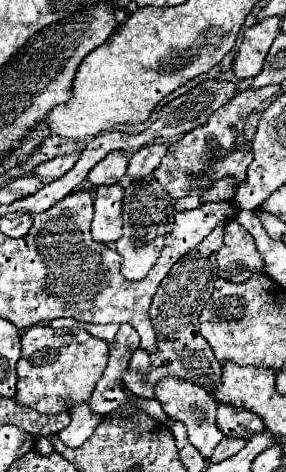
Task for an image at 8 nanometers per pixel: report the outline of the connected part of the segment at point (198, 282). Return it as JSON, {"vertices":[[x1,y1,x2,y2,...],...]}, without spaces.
{"vertices":[[220,223,194,251,190,251,186,257,182,257,170,273,162,279,158,291,154,293,152,305,150,305,150,319,156,331,158,339,158,353,150,353,150,371,138,379,136,371,126,369,122,381,124,385,138,397,151,399,154,395,154,387,162,377,174,373,180,379,192,381,196,385,202,385,204,389,212,389,212,385,220,379,222,365,216,361,210,345,204,341,198,329,198,317,204,309,204,303,210,299,210,293,214,289,216,275,216,253,222,245,224,235,224,223]]}

